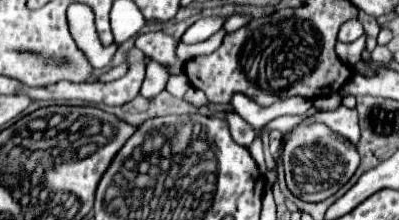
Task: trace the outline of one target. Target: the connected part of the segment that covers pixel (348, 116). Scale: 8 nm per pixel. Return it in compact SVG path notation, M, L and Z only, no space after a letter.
M342 105L336 111L320 111L320 113L314 113L302 121L302 125L312 125L312 123L328 125L332 131L340 133L342 137L346 137L354 145L360 141L360 127L358 127L356 109L348 109Z

